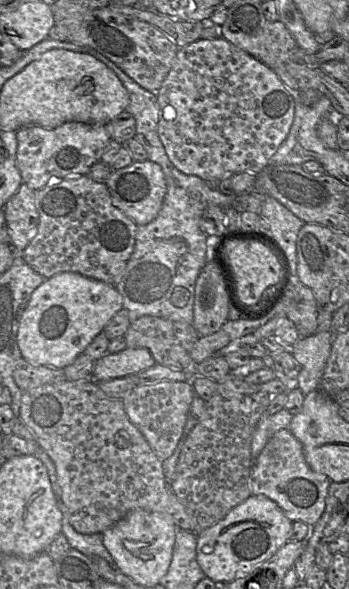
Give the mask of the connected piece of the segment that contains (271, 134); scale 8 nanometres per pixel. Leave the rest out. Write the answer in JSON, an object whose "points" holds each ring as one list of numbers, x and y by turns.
{"points":[[221,36,209,40,200,39,180,47,171,70,156,94,159,105,158,133,169,159,181,172,187,175,199,176,209,184,218,183,225,177,239,172,259,173,269,164,271,157,286,139,294,119,294,98,276,72]]}

